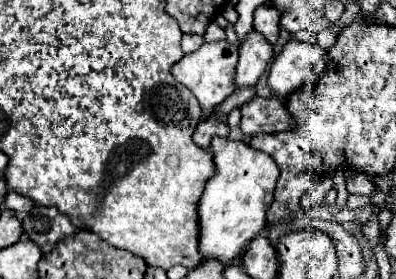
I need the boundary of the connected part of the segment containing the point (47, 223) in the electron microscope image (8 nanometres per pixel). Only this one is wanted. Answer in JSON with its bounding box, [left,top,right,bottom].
[21,206,77,254]

